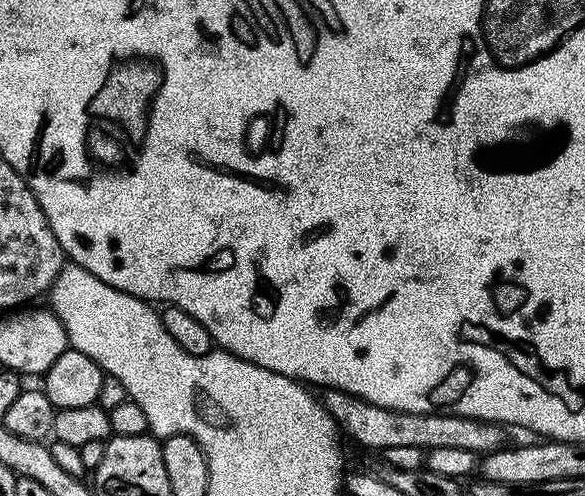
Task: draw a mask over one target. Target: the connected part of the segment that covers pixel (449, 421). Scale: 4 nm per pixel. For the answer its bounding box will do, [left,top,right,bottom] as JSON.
[322,389,505,454]

